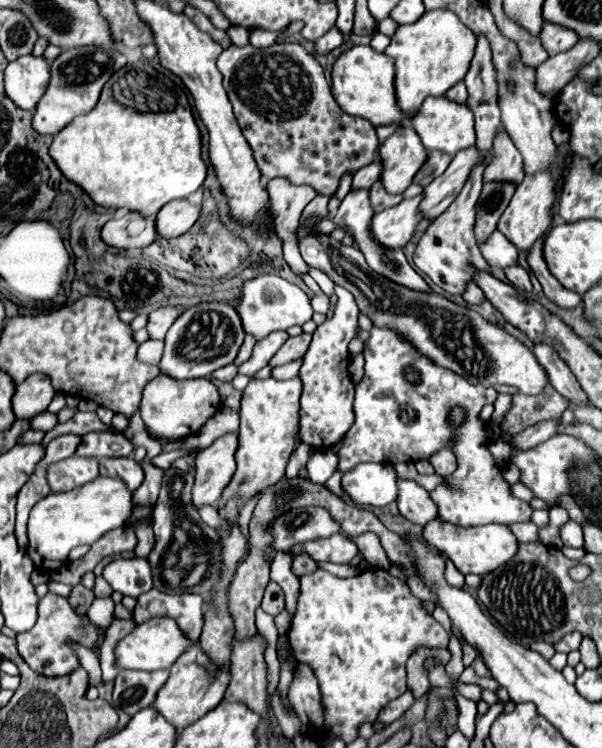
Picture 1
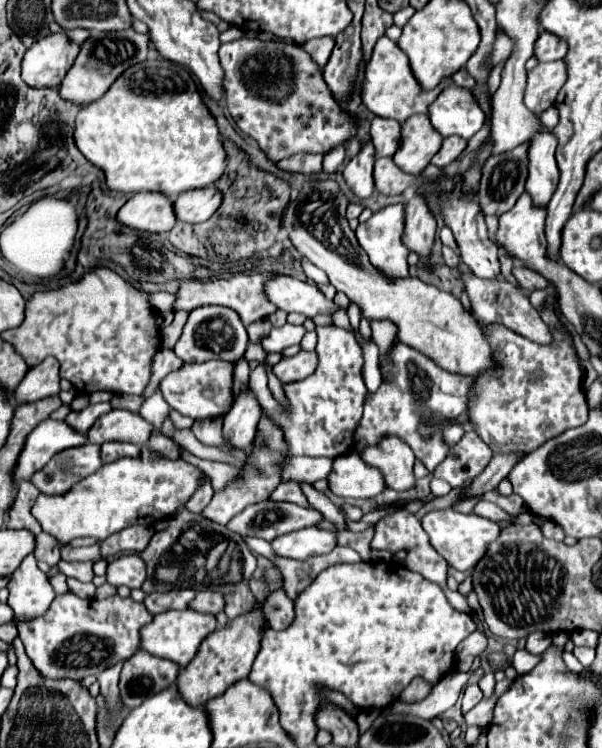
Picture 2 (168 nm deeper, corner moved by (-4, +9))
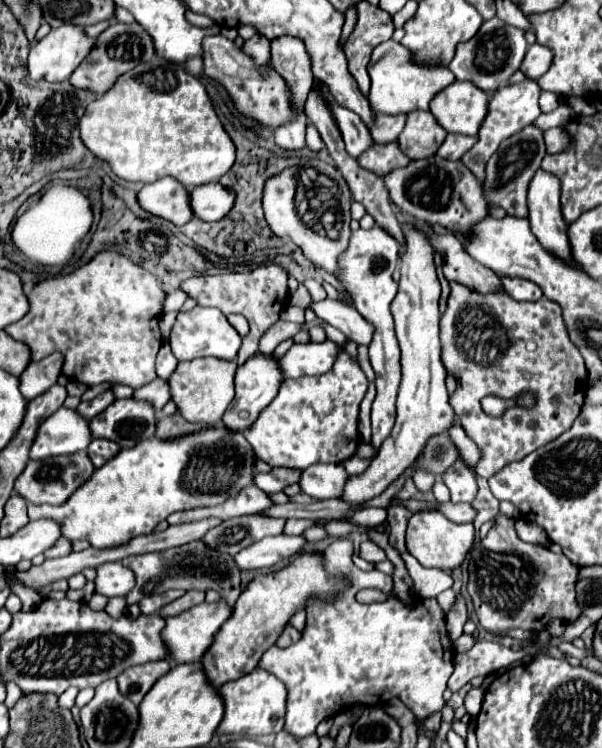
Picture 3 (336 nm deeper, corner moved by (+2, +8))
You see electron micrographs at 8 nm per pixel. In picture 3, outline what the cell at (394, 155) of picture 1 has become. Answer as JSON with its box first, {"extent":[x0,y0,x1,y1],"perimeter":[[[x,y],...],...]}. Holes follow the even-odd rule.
{"extent":[397,111,447,159],"perimeter":[[[419,111],[407,115],[407,125],[401,131],[397,143],[399,149],[411,159],[427,159],[437,153],[447,133],[435,123],[435,117],[429,111]]]}

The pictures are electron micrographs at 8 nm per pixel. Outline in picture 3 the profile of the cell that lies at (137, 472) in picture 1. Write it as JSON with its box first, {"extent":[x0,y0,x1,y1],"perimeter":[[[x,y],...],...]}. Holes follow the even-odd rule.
{"extent":[87,439,119,469],"perimeter":[[[93,439],[87,447],[87,455],[91,457],[91,461],[97,469],[101,465],[105,465],[117,453],[119,453],[119,445],[115,441],[109,441],[109,439]]]}

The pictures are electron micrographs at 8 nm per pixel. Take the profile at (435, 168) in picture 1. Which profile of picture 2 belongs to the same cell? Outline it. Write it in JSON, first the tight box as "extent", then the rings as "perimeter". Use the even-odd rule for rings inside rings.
{"extent":[431,136,467,166],"perimeter":[[[449,136],[449,138],[445,138],[441,150],[433,156],[431,164],[437,164],[437,166],[451,164],[453,160],[457,160],[463,154],[465,146],[467,146],[467,140],[463,140],[461,136]]]}

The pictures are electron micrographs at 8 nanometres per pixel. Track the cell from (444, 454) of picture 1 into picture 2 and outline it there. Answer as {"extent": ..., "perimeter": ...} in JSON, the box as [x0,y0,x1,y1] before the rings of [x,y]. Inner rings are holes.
{"extent":[433,432,493,488],"perimeter":[[[466,432],[451,448],[447,458],[433,472],[435,478],[449,482],[451,488],[461,488],[467,480],[473,480],[485,470],[493,452],[475,433]]]}

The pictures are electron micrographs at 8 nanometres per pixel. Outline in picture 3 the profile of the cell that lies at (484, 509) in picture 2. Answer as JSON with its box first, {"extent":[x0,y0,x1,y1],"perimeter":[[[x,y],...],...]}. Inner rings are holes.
{"extent":[439,501,477,523],"perimeter":[[[451,501],[439,505],[439,511],[447,519],[451,519],[455,523],[473,523],[475,521],[475,515],[477,515],[477,511],[475,511],[473,505],[467,505],[467,503],[451,503]]]}

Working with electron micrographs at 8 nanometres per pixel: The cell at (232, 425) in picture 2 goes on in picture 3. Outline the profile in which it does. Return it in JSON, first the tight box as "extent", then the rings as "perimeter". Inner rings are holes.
{"extent":[223,355,283,431],"perimeter":[[[255,355],[255,357],[251,357],[251,361],[247,361],[245,365],[241,365],[237,369],[237,375],[235,375],[235,399],[231,401],[231,405],[227,407],[227,411],[223,415],[223,425],[227,429],[231,429],[231,431],[243,431],[249,425],[253,425],[259,411],[267,403],[271,403],[271,399],[275,397],[281,381],[283,381],[283,373],[279,369],[279,363],[271,355]]]}

